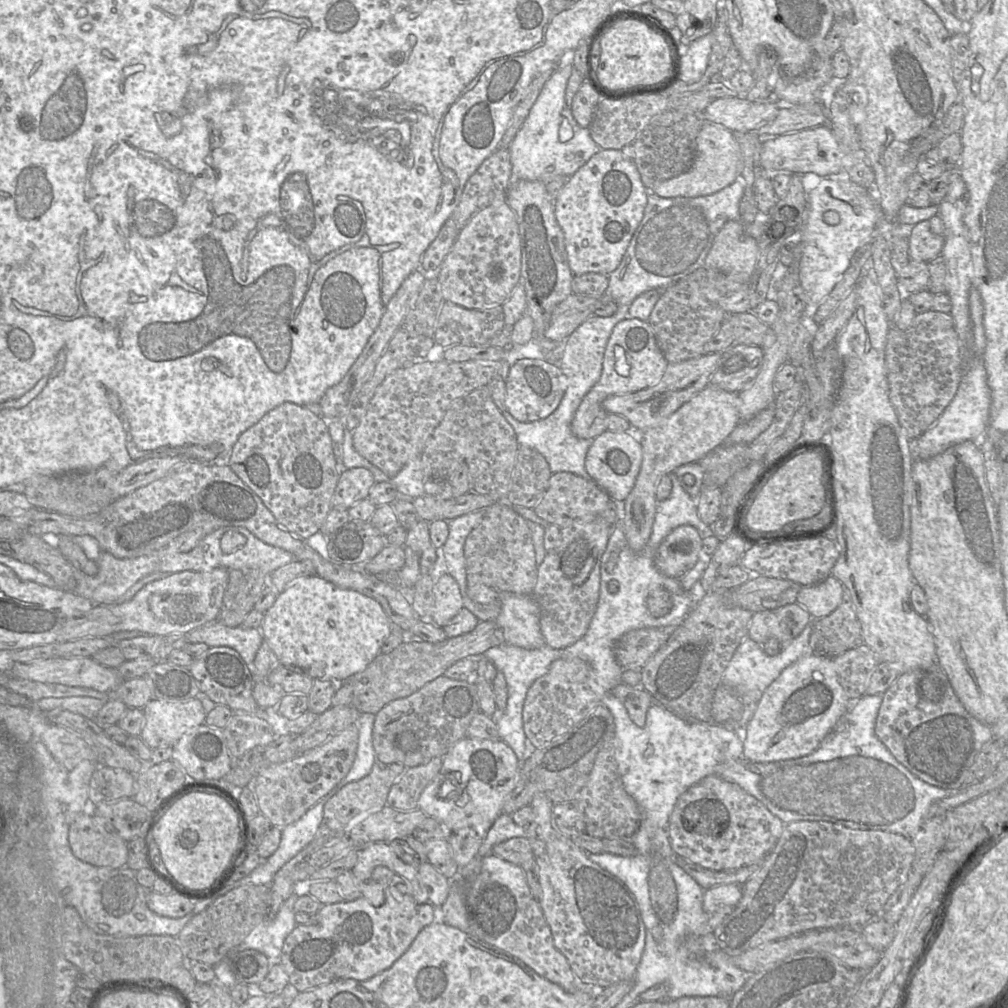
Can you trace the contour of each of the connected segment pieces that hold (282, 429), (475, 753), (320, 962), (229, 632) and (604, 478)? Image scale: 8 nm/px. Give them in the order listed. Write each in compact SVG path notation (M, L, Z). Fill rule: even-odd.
M294 403L276 406L244 430L233 445L228 465L257 494L282 528L304 540L320 531L333 508L332 498L342 474L338 471L328 422L310 407Z
M465 736L457 741L443 757L439 773L424 788L418 808L427 816L443 822L452 832L473 828L485 839L492 823L500 816L506 796L515 788L521 762L514 751L501 739L488 740ZM446 780L452 780L459 798L441 799L439 789Z
M394 875L387 892L384 892L385 902L379 907L359 897L353 901L322 905L314 923L297 924L285 939L278 960L288 974L289 988L303 992L340 979L367 980L391 967L408 950L418 933L434 919L433 905L419 904L411 894L400 894L396 890L396 884L404 881L400 875Z
M218 621L205 624L185 635L190 643L205 643L209 647L231 647L246 664L253 663L263 642L260 628L228 627Z
M604 431L593 439L585 458L591 479L616 502L622 503L631 492L642 462L642 447L630 432Z

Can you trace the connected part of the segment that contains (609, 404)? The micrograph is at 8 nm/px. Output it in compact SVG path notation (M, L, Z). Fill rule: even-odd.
M722 352L705 353L678 363L668 363L661 379L654 385L633 393L605 398L602 407L607 413L623 416L635 431L646 431L666 420L684 403L709 385Z

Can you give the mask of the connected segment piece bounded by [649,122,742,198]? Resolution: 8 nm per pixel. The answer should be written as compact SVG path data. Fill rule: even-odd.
M706 122L696 137L695 156L691 167L649 191L663 198L706 196L732 184L741 172L742 153L734 133L723 125Z

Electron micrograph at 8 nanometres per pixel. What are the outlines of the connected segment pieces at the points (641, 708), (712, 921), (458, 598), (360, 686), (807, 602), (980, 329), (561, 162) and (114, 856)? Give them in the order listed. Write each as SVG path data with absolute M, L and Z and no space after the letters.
M624 683L615 686L611 692L624 704L632 722L643 727L648 708L656 703L651 694L641 687L632 687Z
M726 884L704 890L703 910L708 917L710 933L730 915L743 895L743 885Z
M446 573L435 583L434 596L431 622L443 627L464 607L459 584L453 576Z
M492 620L480 621L471 632L447 638L440 643L430 643L407 637L407 639L393 651L380 653L365 670L350 676L346 680L342 680L342 682L347 681L352 686L353 698L351 705L353 707L359 712L376 714L389 702L410 696L428 682L443 675L443 673L457 661L468 656L481 655L486 650L502 645L503 643L505 643L503 633L496 622Z
M829 575L817 584L802 587L796 602L809 612L812 619L819 619L837 609L841 603L843 592L843 584Z
M972 287L969 293L969 312L973 332L973 353L969 368L964 373L957 393L945 408L939 418L920 437L912 441L912 458L927 460L947 448L965 442L979 441L989 425L989 411L991 405L991 390L987 383L987 372L984 364L986 347L985 329L983 325L983 302L979 291Z
M573 65L557 67L544 84L535 103L531 107L525 121L514 136L510 146L511 176L509 186L521 180L541 181L548 183L555 177L571 177L601 148L593 141L588 128L580 127L574 120L570 107L565 101L565 92L568 80L573 71Z
M83 813L74 820L68 840L74 856L83 862L97 867L127 866L127 842L93 814Z

